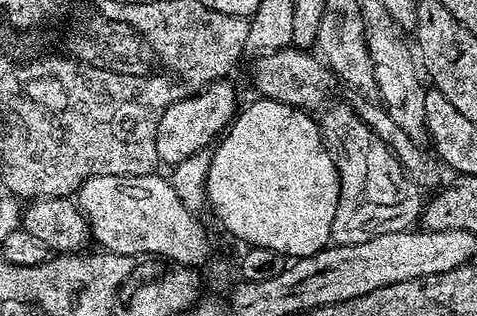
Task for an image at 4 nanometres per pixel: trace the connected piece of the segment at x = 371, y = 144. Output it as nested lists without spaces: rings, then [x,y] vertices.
[[[330,104],[321,111],[320,125],[326,147],[334,156],[340,176],[340,200],[336,204],[336,220],[332,220],[330,237],[335,246],[351,246],[363,238],[387,234],[413,227],[419,221],[424,197],[419,183],[405,170],[400,160],[368,128],[357,109]]]

